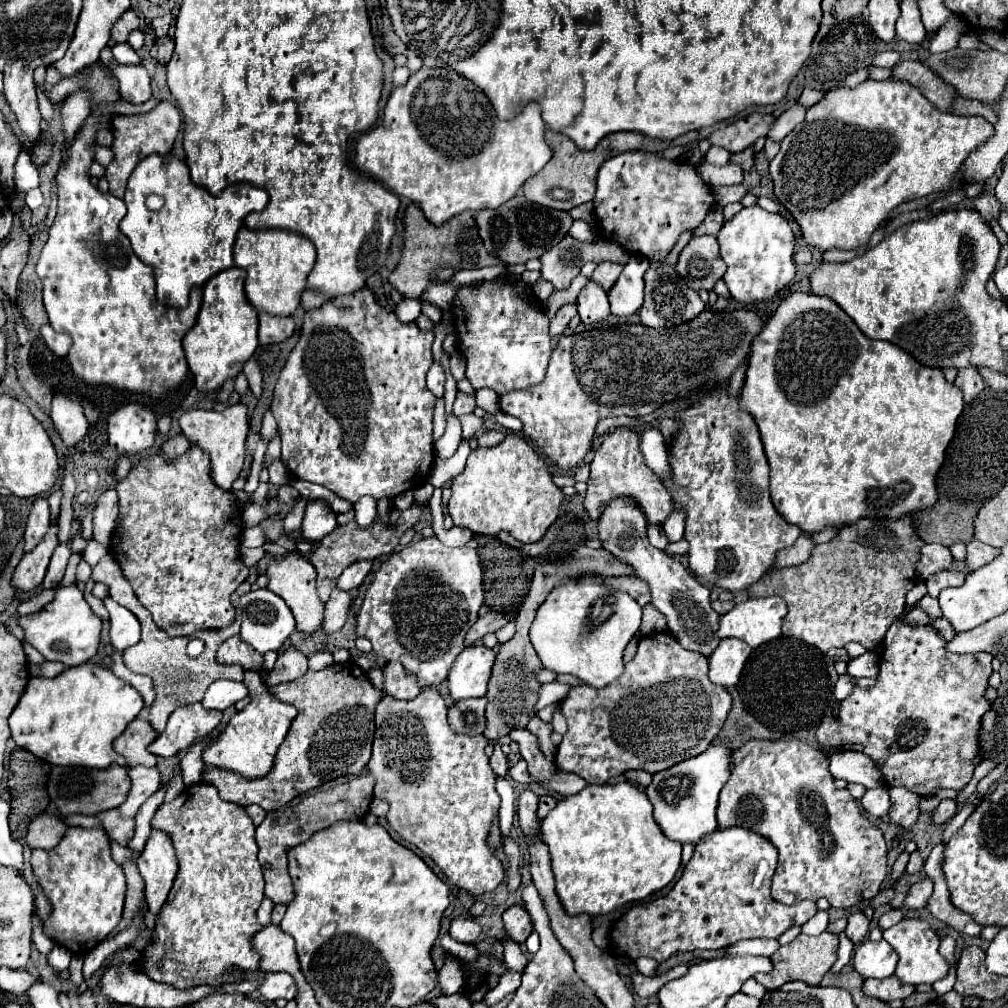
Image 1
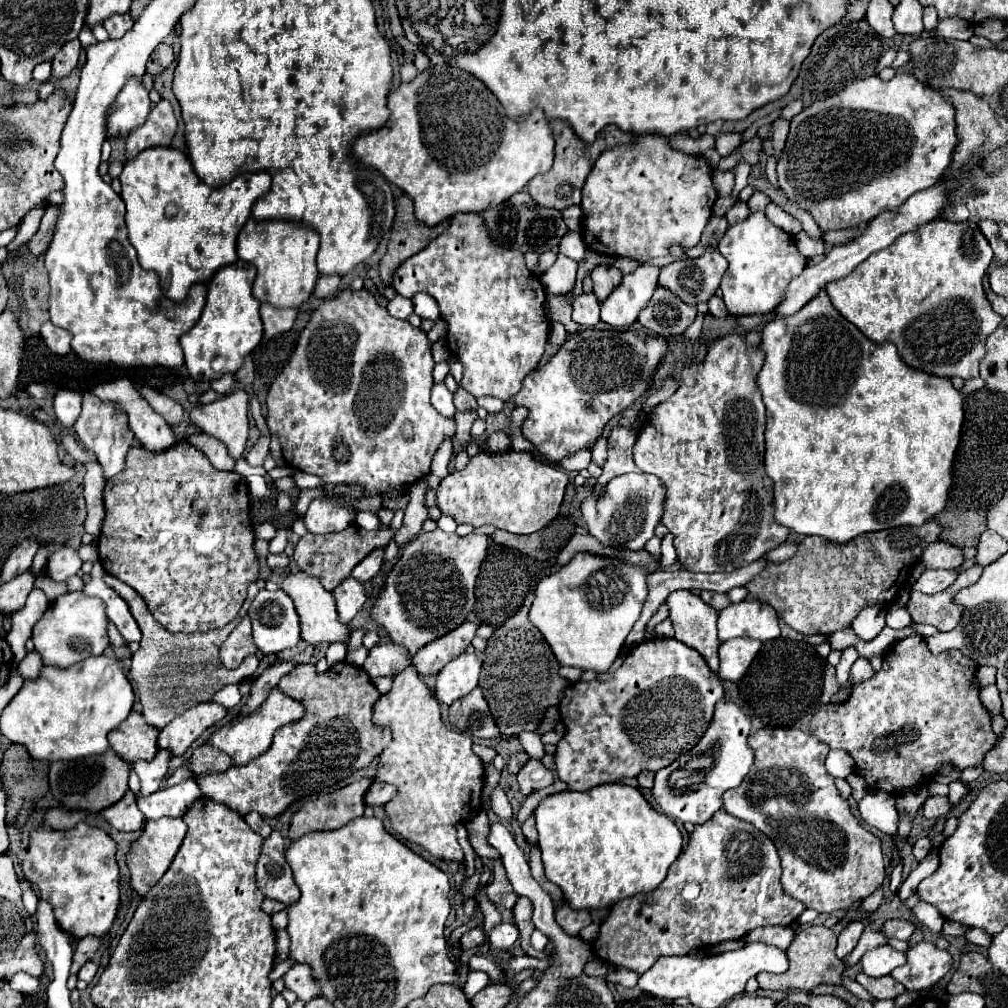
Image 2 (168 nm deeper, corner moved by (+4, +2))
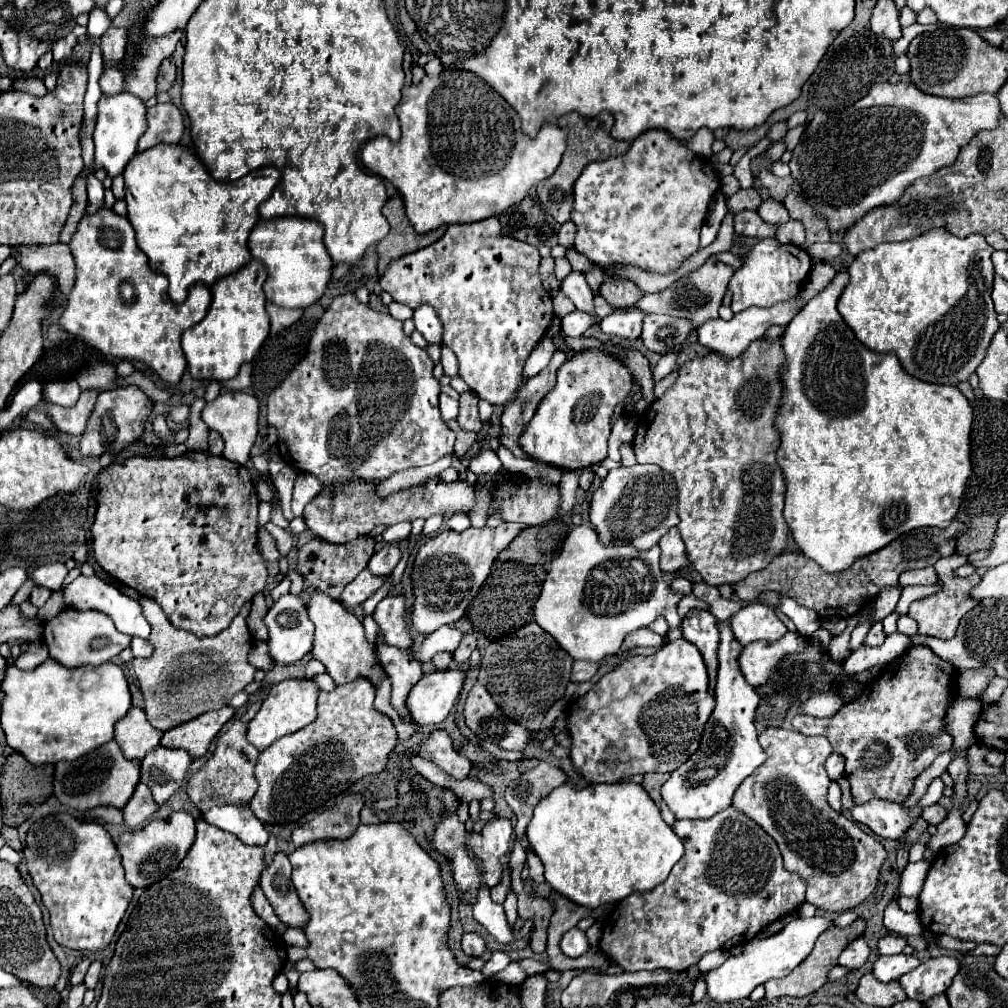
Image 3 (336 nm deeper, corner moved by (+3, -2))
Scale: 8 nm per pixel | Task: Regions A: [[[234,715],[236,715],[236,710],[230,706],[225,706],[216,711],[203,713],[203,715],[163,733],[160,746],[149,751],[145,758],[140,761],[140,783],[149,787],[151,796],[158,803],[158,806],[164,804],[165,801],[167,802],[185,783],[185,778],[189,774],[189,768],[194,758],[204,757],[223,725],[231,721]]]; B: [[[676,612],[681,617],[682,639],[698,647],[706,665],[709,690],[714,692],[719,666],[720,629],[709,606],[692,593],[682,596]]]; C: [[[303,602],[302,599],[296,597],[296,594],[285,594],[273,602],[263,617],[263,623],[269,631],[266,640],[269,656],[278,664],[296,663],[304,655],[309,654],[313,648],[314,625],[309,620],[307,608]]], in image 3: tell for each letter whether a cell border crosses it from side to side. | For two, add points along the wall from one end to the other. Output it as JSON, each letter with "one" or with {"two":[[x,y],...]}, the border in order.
{"A":{"two":[[160,746],[183,748],[193,758]]},"B":{"two":[[708,611],[702,608],[693,608],[681,618]]},"C":"one"}

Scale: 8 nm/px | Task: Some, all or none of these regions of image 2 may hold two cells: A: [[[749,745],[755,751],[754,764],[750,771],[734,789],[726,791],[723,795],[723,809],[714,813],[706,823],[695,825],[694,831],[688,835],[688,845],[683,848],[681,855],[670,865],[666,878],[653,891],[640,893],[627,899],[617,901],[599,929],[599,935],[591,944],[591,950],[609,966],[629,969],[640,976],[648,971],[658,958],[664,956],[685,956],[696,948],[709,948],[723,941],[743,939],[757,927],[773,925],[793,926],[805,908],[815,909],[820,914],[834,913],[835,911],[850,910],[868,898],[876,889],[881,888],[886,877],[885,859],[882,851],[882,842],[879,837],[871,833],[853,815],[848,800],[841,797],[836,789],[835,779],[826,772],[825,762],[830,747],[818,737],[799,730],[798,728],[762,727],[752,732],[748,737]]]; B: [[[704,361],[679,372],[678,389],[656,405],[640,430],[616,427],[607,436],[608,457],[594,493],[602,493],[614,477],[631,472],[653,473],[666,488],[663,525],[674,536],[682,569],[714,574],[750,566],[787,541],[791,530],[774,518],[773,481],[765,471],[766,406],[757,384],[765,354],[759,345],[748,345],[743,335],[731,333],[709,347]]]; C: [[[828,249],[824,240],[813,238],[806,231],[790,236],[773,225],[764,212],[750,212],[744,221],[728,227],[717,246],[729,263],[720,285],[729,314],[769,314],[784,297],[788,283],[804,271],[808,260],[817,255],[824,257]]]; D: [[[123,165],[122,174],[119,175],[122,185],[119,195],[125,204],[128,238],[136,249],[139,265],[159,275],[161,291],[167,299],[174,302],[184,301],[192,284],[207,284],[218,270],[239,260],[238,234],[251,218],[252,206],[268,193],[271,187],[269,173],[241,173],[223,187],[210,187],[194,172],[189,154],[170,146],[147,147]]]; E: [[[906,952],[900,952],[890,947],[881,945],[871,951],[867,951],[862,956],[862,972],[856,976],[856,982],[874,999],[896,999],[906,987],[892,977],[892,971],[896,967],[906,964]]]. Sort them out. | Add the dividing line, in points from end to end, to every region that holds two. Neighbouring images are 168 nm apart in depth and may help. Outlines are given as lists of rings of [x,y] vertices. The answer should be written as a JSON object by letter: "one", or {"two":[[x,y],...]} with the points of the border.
{"A":{"two":[[722,810],[750,822],[773,842],[780,860],[781,886],[805,907]]},"B":{"two":[[637,431],[632,448],[632,459],[639,471]]},"C":{"two":[[793,236],[792,238],[797,250],[807,260]]},"D":"one","E":{"two":[[862,972],[873,977],[890,975]]}}

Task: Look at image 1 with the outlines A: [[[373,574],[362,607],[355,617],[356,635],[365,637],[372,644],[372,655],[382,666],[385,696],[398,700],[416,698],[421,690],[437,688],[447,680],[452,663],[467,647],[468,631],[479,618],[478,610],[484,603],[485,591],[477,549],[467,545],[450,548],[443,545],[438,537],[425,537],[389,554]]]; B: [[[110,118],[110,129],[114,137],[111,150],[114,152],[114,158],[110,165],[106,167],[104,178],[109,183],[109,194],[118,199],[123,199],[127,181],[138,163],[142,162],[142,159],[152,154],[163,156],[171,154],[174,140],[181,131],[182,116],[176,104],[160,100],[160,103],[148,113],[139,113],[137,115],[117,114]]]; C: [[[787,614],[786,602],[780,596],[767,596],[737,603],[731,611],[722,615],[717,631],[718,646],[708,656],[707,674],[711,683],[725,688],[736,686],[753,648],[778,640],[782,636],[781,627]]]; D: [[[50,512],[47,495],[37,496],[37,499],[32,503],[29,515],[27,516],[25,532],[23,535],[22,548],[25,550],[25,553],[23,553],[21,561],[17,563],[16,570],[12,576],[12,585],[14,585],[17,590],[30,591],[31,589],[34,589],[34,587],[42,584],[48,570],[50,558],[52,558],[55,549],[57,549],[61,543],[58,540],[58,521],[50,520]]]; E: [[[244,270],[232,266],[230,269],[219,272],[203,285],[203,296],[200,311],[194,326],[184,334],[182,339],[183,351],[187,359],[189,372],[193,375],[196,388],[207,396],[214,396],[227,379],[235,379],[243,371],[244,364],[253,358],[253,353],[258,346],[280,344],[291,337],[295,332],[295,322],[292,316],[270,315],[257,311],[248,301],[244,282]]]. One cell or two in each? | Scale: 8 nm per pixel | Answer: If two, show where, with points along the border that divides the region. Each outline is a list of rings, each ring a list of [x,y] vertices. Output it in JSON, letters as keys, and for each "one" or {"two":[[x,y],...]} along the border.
{"A":{"two":[[382,666],[390,661],[397,661],[414,678],[420,690]]},"B":"one","C":{"two":[[719,640],[724,637],[735,637],[752,648]]},"D":{"two":[[51,521],[41,539],[30,550],[25,552]]},"E":{"two":[[259,312],[256,334],[259,345]]}}

